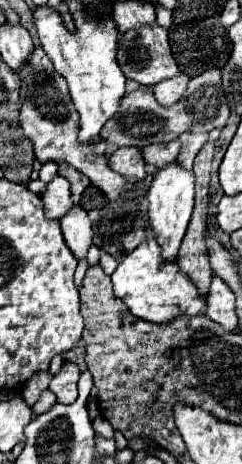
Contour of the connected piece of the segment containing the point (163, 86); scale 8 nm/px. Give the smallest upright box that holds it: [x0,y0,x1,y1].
[154,74,188,106]

